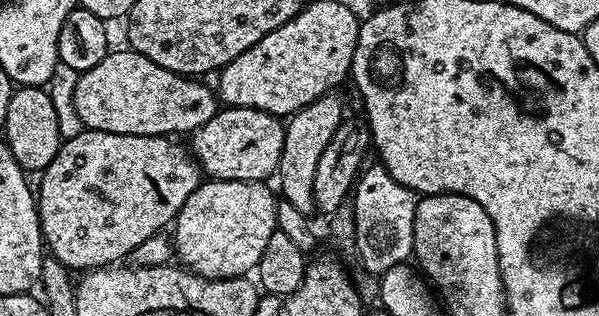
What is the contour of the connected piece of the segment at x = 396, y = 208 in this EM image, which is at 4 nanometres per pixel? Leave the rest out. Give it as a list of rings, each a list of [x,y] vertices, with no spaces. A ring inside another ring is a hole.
[[[382,164],[375,165],[363,169],[353,189],[352,203],[357,259],[367,270],[381,275],[405,263],[413,255],[414,212],[420,198],[415,190],[398,184]]]

